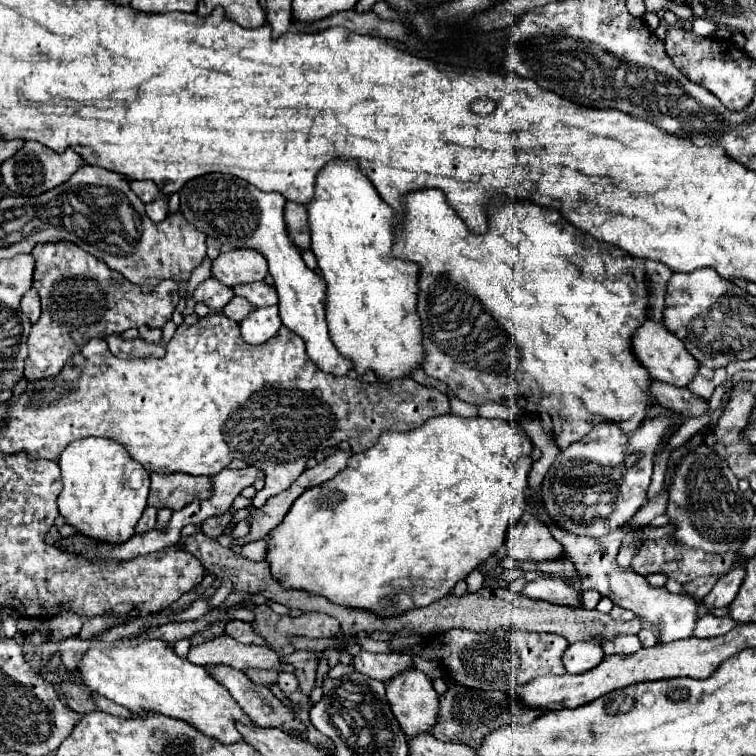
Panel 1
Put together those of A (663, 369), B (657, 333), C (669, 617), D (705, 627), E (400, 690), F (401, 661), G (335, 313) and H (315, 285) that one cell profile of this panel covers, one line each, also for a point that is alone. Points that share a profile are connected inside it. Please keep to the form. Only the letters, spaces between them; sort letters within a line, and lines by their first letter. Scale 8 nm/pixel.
A B
C
D
E
F
G
H

